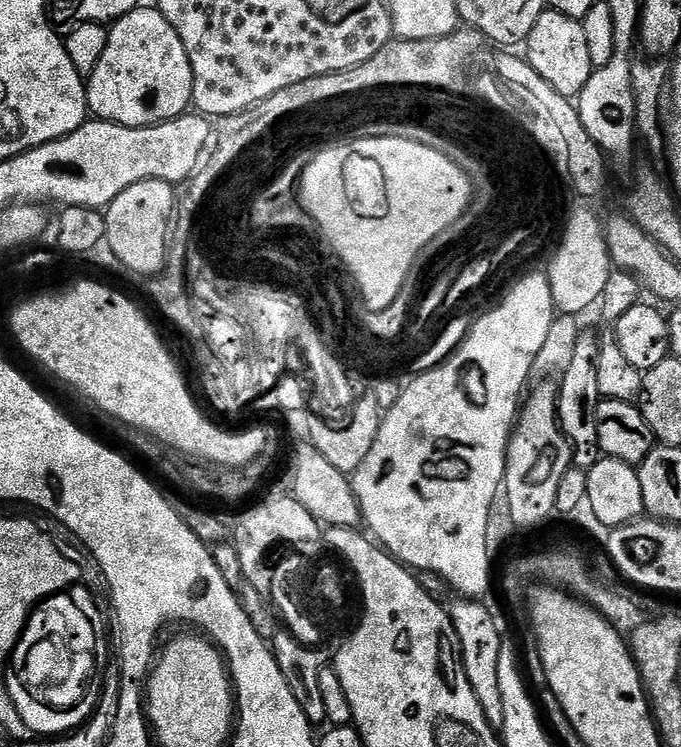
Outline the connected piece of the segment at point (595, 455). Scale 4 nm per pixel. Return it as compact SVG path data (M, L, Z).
M581 331L575 343L574 358L558 380L558 399L556 409L560 415L560 425L566 438L572 444L572 458L577 468L593 468L602 459L598 442L598 406L601 394L598 390L598 354L600 353L599 335Z

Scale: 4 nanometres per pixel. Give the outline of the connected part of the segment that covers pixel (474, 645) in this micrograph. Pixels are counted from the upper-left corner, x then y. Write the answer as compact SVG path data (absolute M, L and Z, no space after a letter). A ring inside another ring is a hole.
M456 598L452 608L450 604L450 615L460 643L460 661L464 664L466 678L470 678L474 698L478 698L482 714L486 714L490 726L497 730L503 729L502 689L498 687L498 654L506 643L505 637L500 637L500 628L496 625L491 610L479 599Z

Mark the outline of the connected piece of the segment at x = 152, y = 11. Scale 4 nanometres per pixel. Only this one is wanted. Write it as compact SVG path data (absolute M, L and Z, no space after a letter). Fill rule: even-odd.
M159 7L135 8L108 28L106 50L98 61L98 66L94 66L94 74L87 77L86 87L89 113L97 120L109 120L111 124L149 128L152 124L173 120L175 116L185 115L189 111L192 104L190 58L186 58L186 46L182 46L182 38L178 38L174 26L166 22Z

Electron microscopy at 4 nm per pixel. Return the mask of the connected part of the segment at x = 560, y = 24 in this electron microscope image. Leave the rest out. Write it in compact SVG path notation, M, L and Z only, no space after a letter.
M545 10L534 22L534 30L530 30L526 41L526 58L558 94L569 98L579 97L580 92L590 82L593 74L590 53L586 43L586 30L583 23L555 10Z

